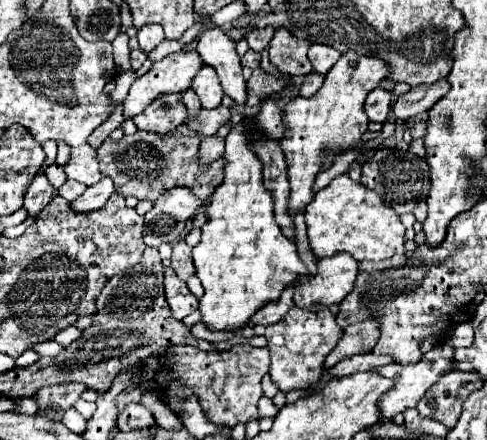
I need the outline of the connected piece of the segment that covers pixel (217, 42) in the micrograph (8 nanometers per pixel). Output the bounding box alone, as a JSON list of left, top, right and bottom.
[197,23,247,105]

